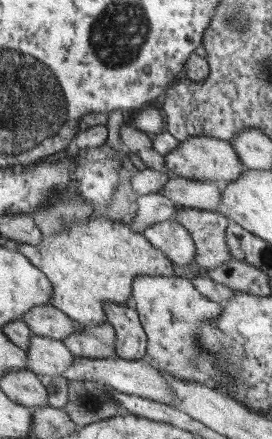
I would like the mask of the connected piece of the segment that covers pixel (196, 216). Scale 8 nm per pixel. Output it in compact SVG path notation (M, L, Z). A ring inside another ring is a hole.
M184 207L176 211L176 223L184 225L184 229L192 235L196 243L196 265L202 269L220 267L232 259L226 243L228 219L218 213L210 213L204 209Z

